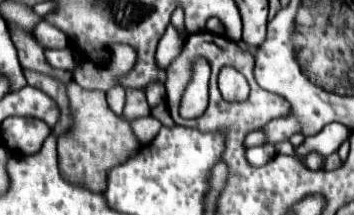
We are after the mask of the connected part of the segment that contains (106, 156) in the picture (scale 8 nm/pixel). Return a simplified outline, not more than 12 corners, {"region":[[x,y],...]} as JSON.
{"region":[[66,84],[72,128],[58,138],[66,180],[104,192],[136,154],[104,92]]}

